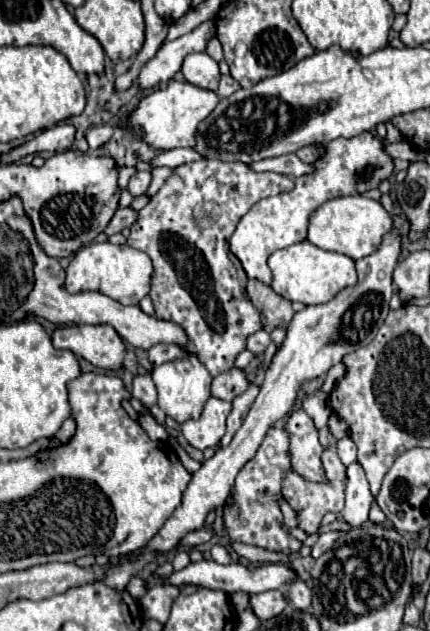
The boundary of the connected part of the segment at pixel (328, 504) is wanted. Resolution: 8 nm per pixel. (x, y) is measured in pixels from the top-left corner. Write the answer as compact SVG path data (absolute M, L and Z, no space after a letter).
M332 442L321 457L322 468L326 474L324 482L308 482L304 476L288 470L288 474L284 474L284 482L282 482L282 496L284 500L292 506L296 518L298 518L298 528L302 528L306 534L316 534L316 530L320 528L320 522L324 518L326 512L334 512L338 514L344 508L344 474L346 474L346 466L340 462L338 454L336 454L336 442Z

